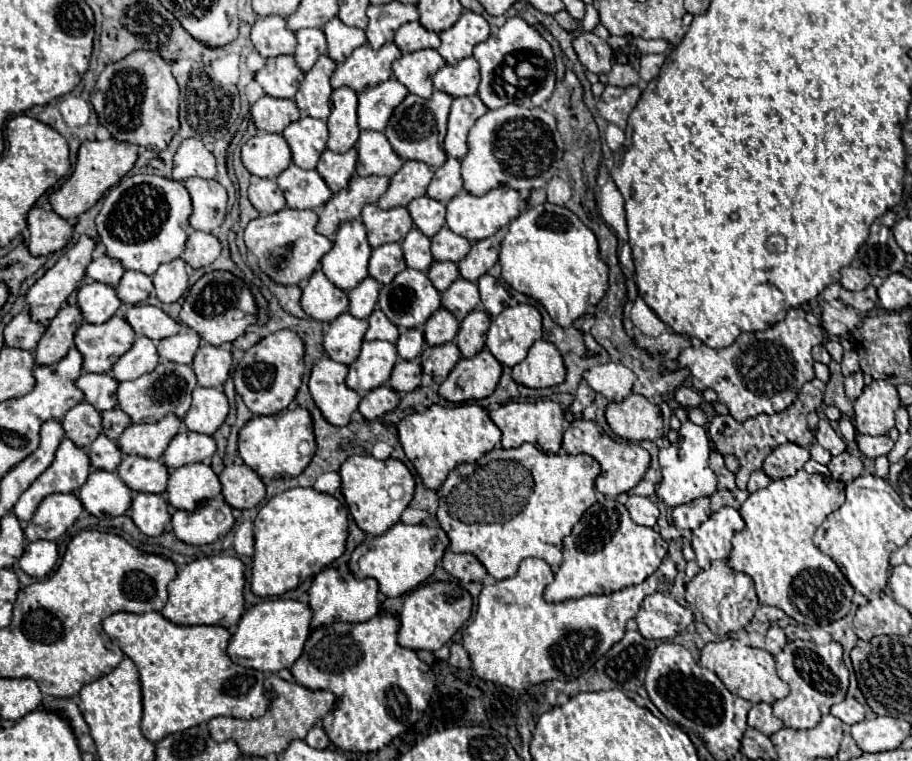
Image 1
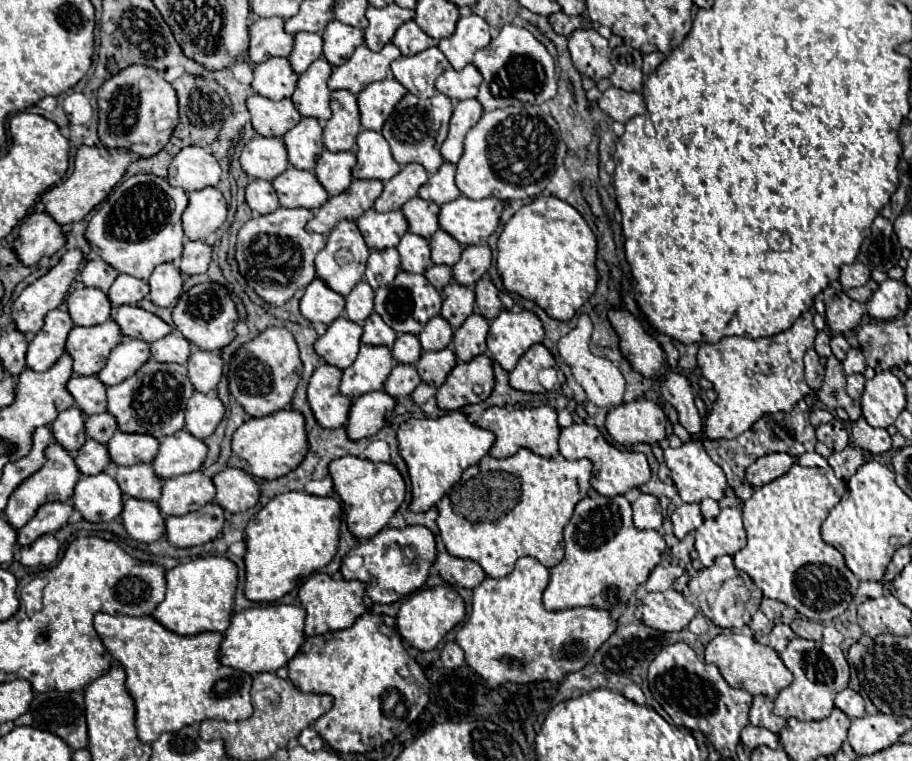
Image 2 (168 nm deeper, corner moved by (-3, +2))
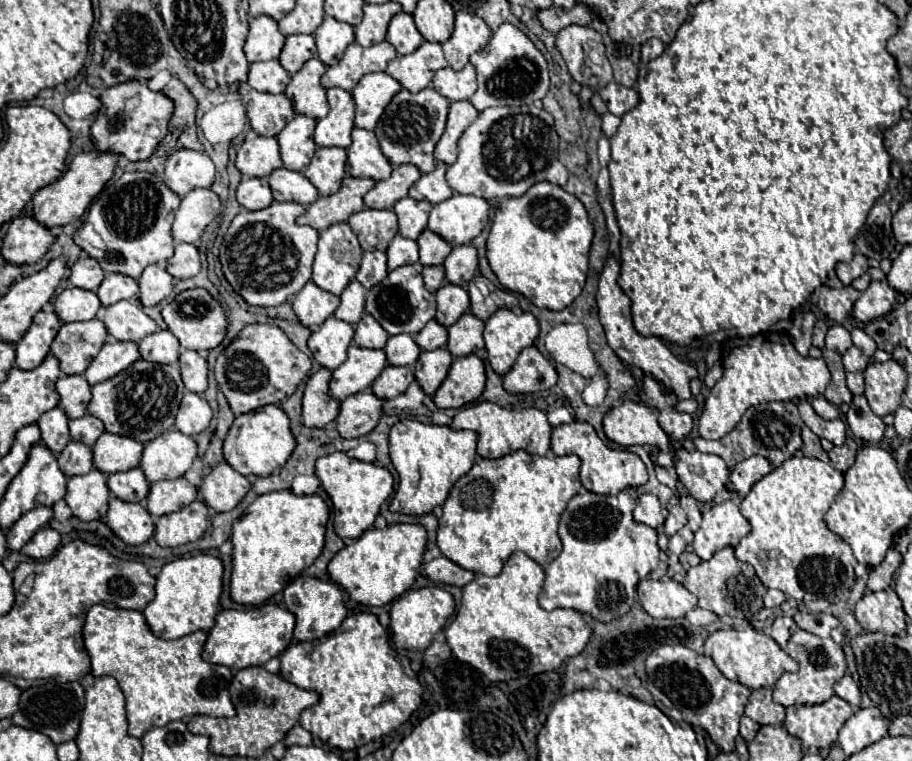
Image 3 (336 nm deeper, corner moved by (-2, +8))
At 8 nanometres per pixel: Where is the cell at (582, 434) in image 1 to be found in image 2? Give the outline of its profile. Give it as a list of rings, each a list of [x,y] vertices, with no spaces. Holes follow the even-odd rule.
[[[578,423],[578,425],[570,425],[566,429],[562,429],[560,439],[560,455],[568,461],[576,461],[576,459],[590,459],[594,469],[592,469],[592,479],[590,485],[604,497],[616,497],[616,495],[624,495],[626,491],[630,491],[632,487],[640,487],[644,483],[650,481],[650,467],[646,461],[644,453],[634,453],[634,451],[622,451],[616,449],[614,445],[610,445],[600,431],[594,425],[586,425],[586,423]]]

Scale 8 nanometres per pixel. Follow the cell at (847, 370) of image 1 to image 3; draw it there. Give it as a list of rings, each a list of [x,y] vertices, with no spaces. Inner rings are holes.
[[[849,347],[847,353],[843,355],[843,365],[845,365],[845,371],[857,371],[857,373],[863,373],[865,367],[869,363],[869,357],[859,349],[859,347]]]

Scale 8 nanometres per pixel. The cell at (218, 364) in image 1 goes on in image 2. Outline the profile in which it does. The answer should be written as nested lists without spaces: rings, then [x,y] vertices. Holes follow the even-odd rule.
[[[192,349],[186,367],[194,389],[200,393],[214,391],[218,381],[222,379],[222,359],[216,353]]]

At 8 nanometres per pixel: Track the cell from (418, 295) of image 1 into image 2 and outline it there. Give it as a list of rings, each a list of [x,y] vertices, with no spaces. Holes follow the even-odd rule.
[[[400,271],[396,275],[396,279],[388,287],[376,289],[374,311],[396,333],[412,333],[412,335],[418,335],[424,329],[424,325],[428,323],[428,319],[440,315],[440,303],[442,303],[440,293],[428,283],[428,279],[424,275],[414,275],[414,273]]]

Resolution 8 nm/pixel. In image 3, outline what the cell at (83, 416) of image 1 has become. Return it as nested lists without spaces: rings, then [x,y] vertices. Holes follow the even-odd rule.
[[[55,407],[51,411],[47,411],[39,421],[37,421],[39,429],[41,429],[41,439],[43,443],[53,451],[53,453],[61,453],[67,443],[71,441],[71,433],[69,433],[69,417],[67,413],[63,413],[63,409]]]

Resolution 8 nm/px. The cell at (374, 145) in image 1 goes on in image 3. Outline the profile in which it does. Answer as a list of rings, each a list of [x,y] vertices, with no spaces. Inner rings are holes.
[[[355,127],[351,133],[351,147],[347,149],[347,167],[345,171],[351,177],[371,177],[375,181],[387,179],[391,175],[391,163],[383,157],[379,149],[379,141],[375,141],[375,133],[367,129]]]

